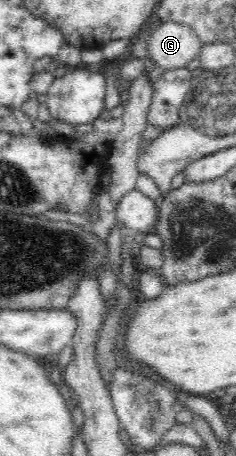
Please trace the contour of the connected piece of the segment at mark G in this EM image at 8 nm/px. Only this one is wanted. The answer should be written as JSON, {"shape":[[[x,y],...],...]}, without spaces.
{"shape":[[[163,21],[146,28],[151,31],[145,38],[146,58],[163,72],[186,67],[201,50],[201,41],[189,26]]]}

